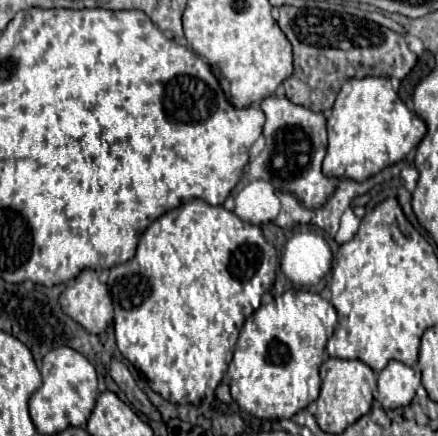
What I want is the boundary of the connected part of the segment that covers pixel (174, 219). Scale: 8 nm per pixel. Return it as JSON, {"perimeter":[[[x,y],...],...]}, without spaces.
{"perimeter":[[[204,200],[184,202],[146,228],[132,260],[110,270],[108,288],[114,304],[118,350],[130,364],[144,372],[150,388],[164,400],[194,406],[205,398],[212,400],[232,360],[240,328],[261,306],[262,294],[273,286],[278,266],[276,248],[264,240],[258,226],[244,224],[234,212],[210,206]]]}

